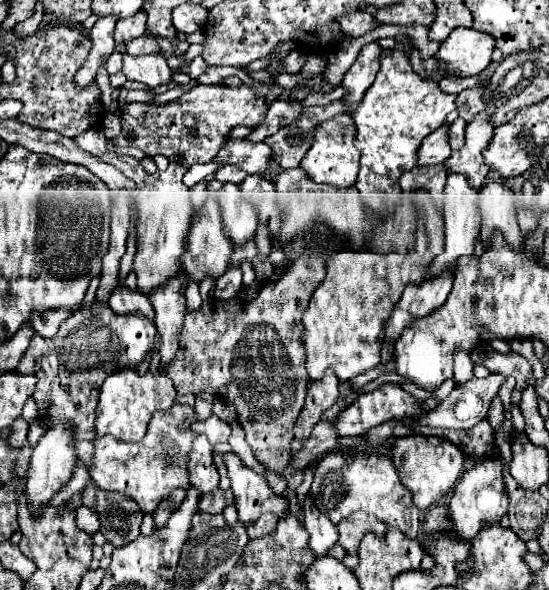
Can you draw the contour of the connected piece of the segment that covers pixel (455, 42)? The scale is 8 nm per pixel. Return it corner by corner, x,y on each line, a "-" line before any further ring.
457,27
439,47
435,59
445,67
445,73
455,77
479,75
491,61
495,45
487,33

